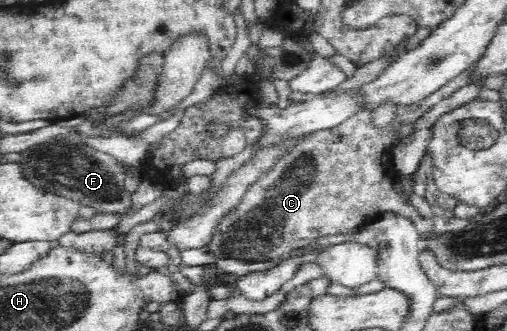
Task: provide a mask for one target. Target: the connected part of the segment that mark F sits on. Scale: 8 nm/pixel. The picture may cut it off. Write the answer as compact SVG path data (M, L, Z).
M69 133L48 142L38 143L20 153L23 175L37 188L57 196L92 206L97 213L126 217L133 210L131 192L124 190L125 170L119 161L83 144L79 133Z

